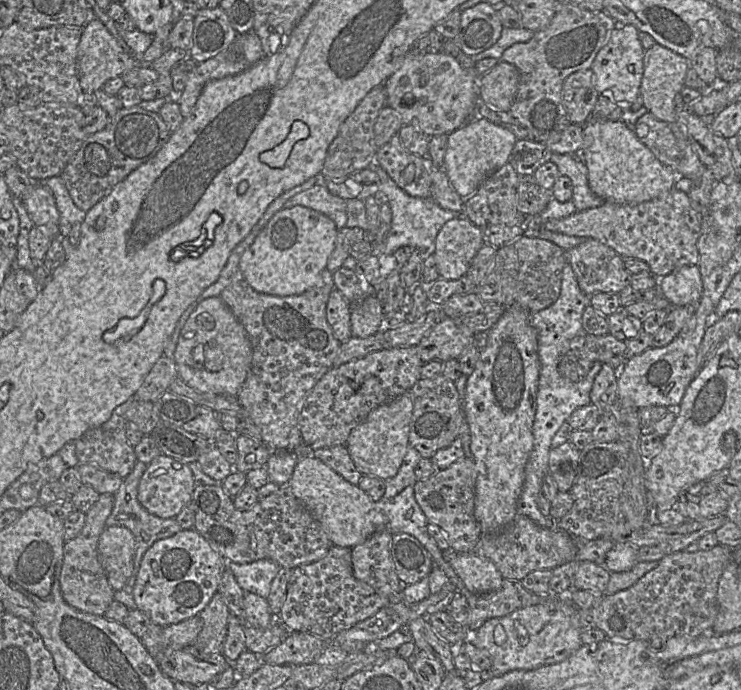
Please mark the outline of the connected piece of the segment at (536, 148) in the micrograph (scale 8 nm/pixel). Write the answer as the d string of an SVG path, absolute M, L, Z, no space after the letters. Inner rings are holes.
M517 140L508 163L519 176L530 176L543 164L551 162L552 152L543 143Z

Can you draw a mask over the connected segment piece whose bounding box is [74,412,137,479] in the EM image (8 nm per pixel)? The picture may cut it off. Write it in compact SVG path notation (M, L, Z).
M115 412L98 428L75 440L76 456L81 464L90 464L125 478L137 462L134 447L126 438L127 420Z

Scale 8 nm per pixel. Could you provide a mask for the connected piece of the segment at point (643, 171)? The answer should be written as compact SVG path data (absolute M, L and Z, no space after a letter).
M590 118L583 125L583 144L574 154L588 169L588 184L593 193L605 200L618 204L639 204L658 198L674 189L677 173L664 166L651 151L642 144L622 120L605 121Z

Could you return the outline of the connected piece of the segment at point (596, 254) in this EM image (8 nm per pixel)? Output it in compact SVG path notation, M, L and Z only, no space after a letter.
M587 239L565 251L565 259L587 296L600 292L618 295L630 285L632 274L625 269L623 258L597 240Z

